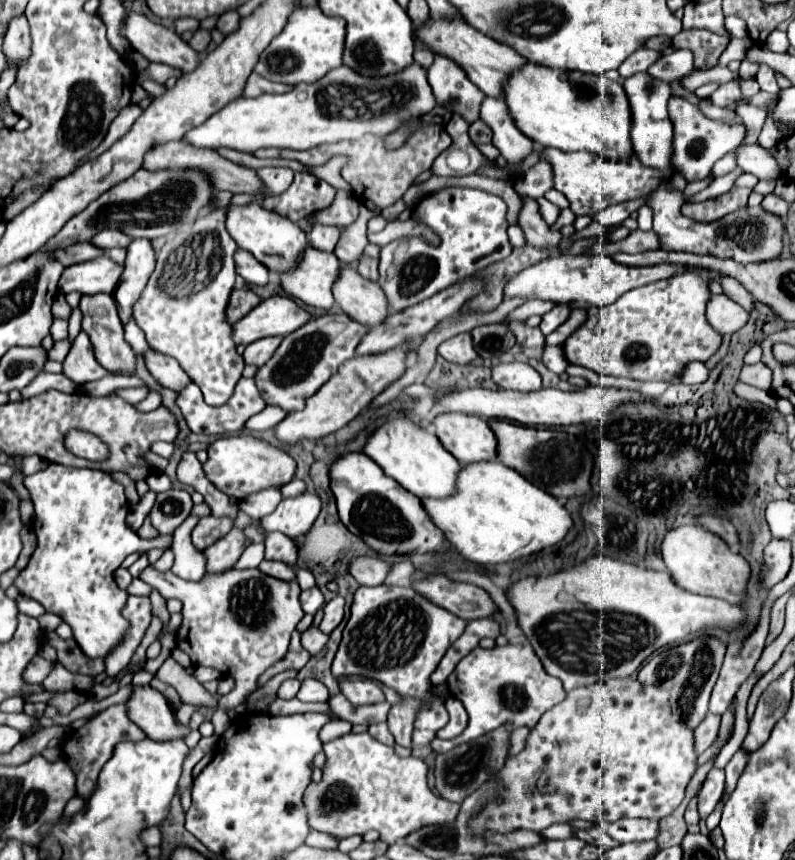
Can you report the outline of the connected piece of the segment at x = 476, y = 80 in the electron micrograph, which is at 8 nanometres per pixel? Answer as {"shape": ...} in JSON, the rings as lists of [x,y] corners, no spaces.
{"shape":[[[429,20],[415,34],[419,36],[419,40],[429,44],[435,54],[445,54],[445,56],[453,58],[467,72],[471,82],[479,90],[483,90],[487,96],[493,96],[493,98],[505,98],[505,88],[507,88],[509,76],[515,74],[525,64],[529,64],[529,60],[523,58],[519,52],[515,52],[507,44],[495,42],[493,38],[481,34],[479,30],[475,30],[473,26],[469,26],[463,20],[441,20],[441,22]]]}

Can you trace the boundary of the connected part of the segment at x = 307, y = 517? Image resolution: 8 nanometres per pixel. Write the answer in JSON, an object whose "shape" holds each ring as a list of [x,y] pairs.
{"shape":[[[305,490],[299,496],[283,498],[275,508],[275,512],[261,518],[261,524],[267,532],[277,530],[289,538],[295,538],[305,534],[313,526],[319,512],[321,512],[319,494]]]}

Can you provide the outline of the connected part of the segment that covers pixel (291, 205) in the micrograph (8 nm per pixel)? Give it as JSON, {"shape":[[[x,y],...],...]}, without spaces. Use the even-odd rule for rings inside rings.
{"shape":[[[295,172],[291,186],[283,194],[265,198],[261,204],[267,210],[277,212],[299,224],[303,222],[305,216],[331,206],[333,196],[335,196],[335,188],[329,186],[327,182],[307,172]]]}

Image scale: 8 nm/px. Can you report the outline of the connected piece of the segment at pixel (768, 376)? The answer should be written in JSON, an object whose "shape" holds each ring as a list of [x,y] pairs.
{"shape":[[[762,362],[744,365],[739,375],[739,381],[769,391],[772,383],[772,371]]]}

